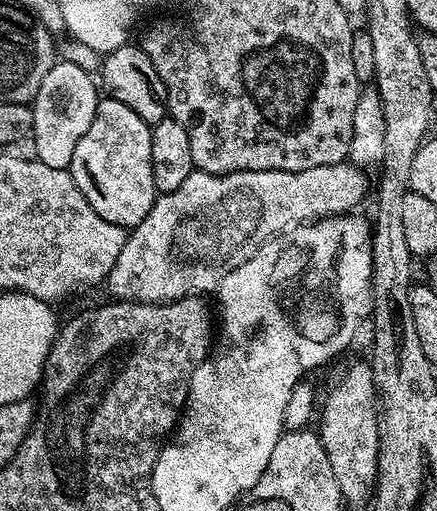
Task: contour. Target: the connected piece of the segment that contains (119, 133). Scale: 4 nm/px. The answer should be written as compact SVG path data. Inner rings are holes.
M105 96L95 108L91 128L83 132L71 156L69 175L75 180L79 192L95 208L103 220L122 228L138 226L151 212L159 195L151 168L151 136L153 131L127 104Z

